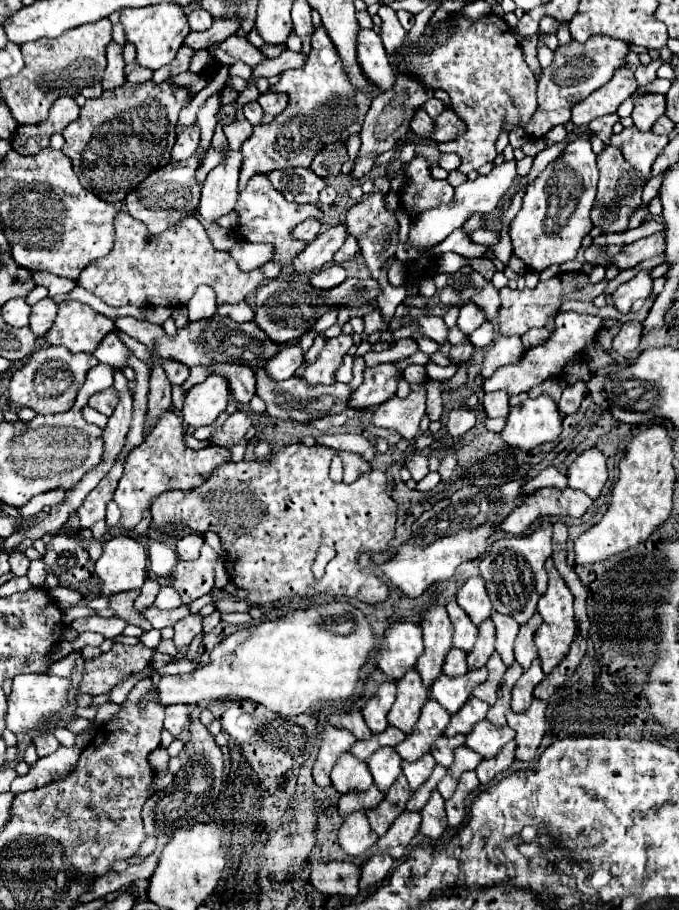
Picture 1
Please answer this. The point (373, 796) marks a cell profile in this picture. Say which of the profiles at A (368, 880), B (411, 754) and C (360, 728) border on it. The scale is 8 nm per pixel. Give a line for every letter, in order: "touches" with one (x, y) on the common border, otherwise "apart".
A: apart
B: apart
C: apart

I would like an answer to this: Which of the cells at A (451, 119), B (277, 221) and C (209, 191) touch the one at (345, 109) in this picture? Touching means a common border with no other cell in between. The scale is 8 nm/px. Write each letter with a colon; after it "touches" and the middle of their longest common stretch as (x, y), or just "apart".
A: apart
B: touches (251, 177)
C: touches (240, 169)

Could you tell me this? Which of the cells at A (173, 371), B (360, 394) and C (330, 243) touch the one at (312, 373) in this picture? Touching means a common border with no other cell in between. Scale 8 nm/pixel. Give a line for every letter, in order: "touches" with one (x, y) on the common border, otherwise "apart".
A: apart
B: apart
C: apart

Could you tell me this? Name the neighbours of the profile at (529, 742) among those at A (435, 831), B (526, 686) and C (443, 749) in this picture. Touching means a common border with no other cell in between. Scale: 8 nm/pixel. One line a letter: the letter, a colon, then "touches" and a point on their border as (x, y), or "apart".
A: apart
B: touches (522, 711)
C: apart

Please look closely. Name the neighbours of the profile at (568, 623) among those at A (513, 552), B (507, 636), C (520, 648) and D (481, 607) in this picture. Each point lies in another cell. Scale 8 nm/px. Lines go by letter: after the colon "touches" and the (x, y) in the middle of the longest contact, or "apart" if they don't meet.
A: touches (546, 585)
B: apart
C: touches (535, 632)
D: apart

